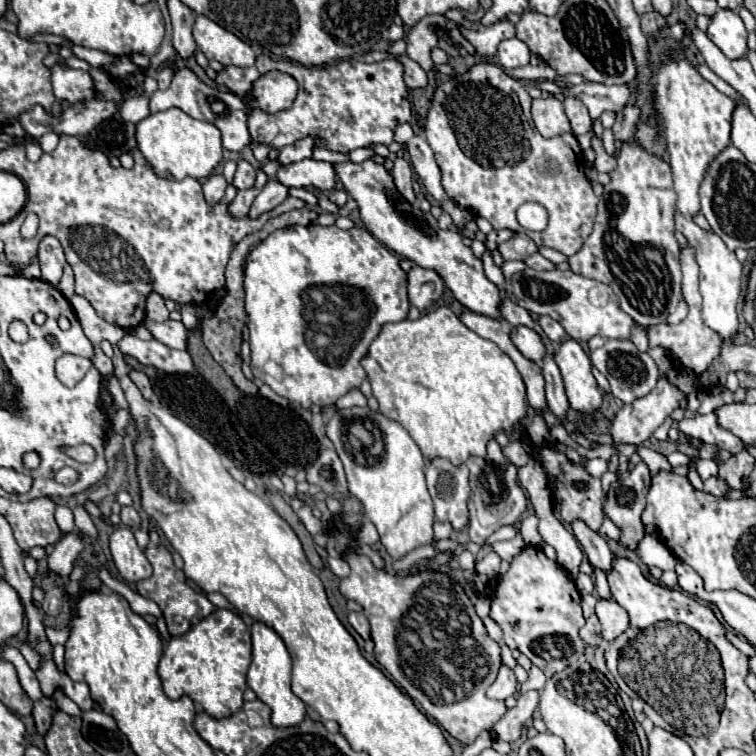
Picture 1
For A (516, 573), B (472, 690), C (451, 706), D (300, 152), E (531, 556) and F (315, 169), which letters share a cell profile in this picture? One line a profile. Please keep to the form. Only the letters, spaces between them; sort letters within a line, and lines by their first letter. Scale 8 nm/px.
A E
B C
D
F

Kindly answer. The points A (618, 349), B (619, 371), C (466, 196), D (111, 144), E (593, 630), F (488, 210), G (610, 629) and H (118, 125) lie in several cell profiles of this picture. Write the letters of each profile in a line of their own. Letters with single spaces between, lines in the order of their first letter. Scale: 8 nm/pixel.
A B
C F
D H
E
G

